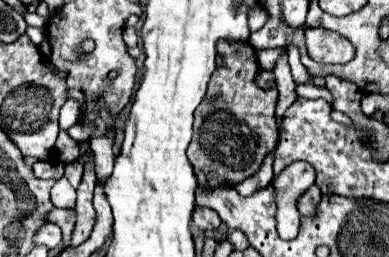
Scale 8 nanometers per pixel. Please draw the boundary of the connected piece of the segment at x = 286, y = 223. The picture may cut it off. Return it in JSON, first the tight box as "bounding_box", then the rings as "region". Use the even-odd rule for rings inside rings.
{"bounding_box":[272,162,314,240],"region":[[[296,162],[284,168],[272,180],[276,192],[276,230],[282,240],[292,240],[300,228],[300,212],[296,208],[298,198],[314,184],[314,172],[310,164]]]}

